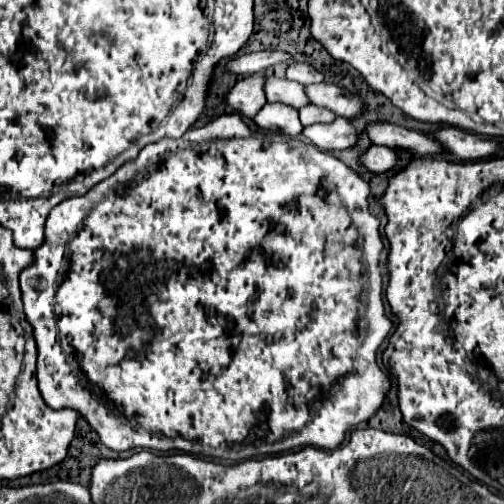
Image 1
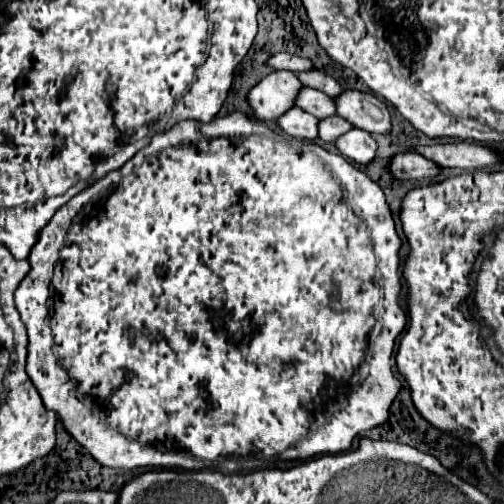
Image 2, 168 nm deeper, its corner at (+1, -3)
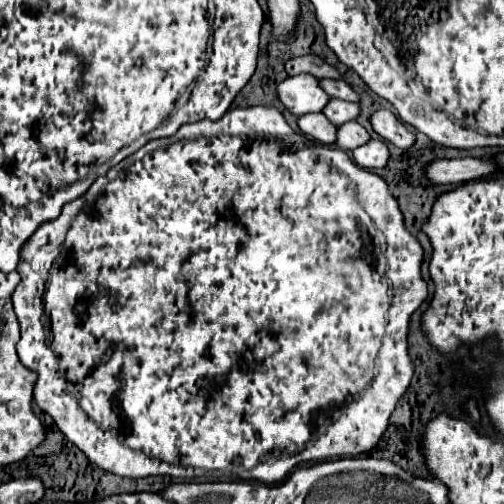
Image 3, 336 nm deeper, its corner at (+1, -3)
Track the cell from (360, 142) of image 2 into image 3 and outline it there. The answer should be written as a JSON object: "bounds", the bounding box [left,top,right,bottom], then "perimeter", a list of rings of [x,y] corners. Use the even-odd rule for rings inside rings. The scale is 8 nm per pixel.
{"bounds":[352,138,390,170],"perimeter":[[[372,138],[366,144],[354,148],[352,154],[354,154],[356,164],[362,166],[362,168],[368,168],[368,170],[376,170],[376,168],[386,166],[388,156],[390,156],[386,144],[382,140],[376,140],[376,138]]]}

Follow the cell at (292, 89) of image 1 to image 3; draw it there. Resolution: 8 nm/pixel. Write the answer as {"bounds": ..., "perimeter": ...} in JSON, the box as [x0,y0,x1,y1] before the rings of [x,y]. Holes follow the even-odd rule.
{"bounds":[322,98,358,124],"perimeter":[[[330,98],[328,104],[324,106],[322,114],[332,122],[332,124],[344,124],[350,122],[358,116],[358,104],[356,102],[344,102],[338,98]]]}

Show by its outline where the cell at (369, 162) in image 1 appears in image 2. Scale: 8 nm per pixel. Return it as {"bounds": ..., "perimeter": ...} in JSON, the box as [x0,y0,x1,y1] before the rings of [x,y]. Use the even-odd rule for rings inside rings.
{"bounds":[390,152,440,180],"perimeter":[[[406,152],[392,158],[390,170],[398,180],[424,180],[436,176],[440,172],[440,166],[418,152]]]}

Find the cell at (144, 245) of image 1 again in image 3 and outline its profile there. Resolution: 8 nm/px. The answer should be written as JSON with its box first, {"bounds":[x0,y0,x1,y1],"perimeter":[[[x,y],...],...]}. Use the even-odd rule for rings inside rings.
{"bounds":[12,106,428,484],"perimeter":[[[264,106],[232,108],[216,122],[198,120],[194,124],[184,124],[184,126],[180,126],[180,130],[174,136],[150,140],[136,154],[124,158],[114,168],[110,168],[106,176],[96,178],[94,184],[90,186],[90,190],[84,196],[66,204],[62,208],[62,214],[56,220],[42,224],[30,236],[30,240],[22,246],[22,264],[18,266],[22,280],[12,294],[12,302],[14,302],[14,312],[18,316],[20,330],[22,330],[22,338],[16,344],[20,362],[26,368],[30,368],[32,372],[38,374],[36,388],[34,388],[34,402],[40,406],[42,412],[52,416],[54,424],[62,430],[62,434],[74,446],[78,446],[88,456],[90,462],[94,462],[102,470],[112,472],[116,476],[126,476],[126,478],[146,478],[146,472],[150,472],[150,476],[154,474],[154,476],[172,476],[172,478],[196,478],[196,476],[204,476],[206,472],[234,472],[234,468],[238,468],[238,464],[242,464],[242,468],[252,468],[252,470],[248,470],[246,478],[255,482],[270,482],[272,484],[272,482],[280,482],[282,478],[286,478],[292,472],[292,468],[296,468],[298,464],[312,462],[312,460],[318,462],[318,460],[328,460],[328,458],[356,456],[356,454],[368,452],[376,446],[380,436],[386,432],[388,418],[394,412],[402,394],[406,392],[410,378],[414,374],[414,364],[408,356],[406,334],[408,334],[408,322],[410,322],[412,312],[424,302],[424,298],[428,294],[426,282],[420,276],[420,262],[422,262],[424,252],[422,252],[420,242],[412,234],[406,232],[402,212],[398,210],[398,202],[394,200],[386,182],[378,174],[356,166],[352,162],[352,158],[340,148],[320,146],[320,144],[312,144],[308,140],[310,140],[308,136],[294,132],[276,108],[264,108]]]}

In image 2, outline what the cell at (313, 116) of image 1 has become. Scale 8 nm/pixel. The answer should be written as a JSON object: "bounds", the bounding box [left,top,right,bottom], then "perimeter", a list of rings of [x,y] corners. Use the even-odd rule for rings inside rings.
{"bounds":[318,116,354,142],"perimeter":[[[332,116],[332,118],[324,118],[320,120],[320,126],[318,126],[318,136],[324,140],[324,142],[332,142],[336,140],[338,136],[346,134],[348,130],[352,130],[354,126],[344,120],[342,116]]]}

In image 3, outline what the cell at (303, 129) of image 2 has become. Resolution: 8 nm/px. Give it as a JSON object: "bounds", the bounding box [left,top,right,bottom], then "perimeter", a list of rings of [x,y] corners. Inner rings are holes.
{"bounds":[298,112,334,144],"perimeter":[[[312,112],[312,114],[304,114],[298,116],[298,126],[304,134],[312,136],[314,140],[322,142],[322,144],[332,144],[334,142],[334,124],[330,124],[326,120],[326,116],[322,112]]]}

